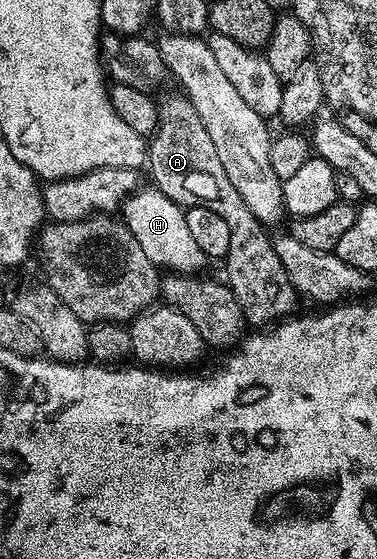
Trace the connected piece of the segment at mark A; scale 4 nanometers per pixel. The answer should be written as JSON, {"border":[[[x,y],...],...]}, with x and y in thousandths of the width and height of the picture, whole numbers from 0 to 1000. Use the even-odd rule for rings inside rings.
{"border":[[[477,163],[448,165],[430,177],[419,177],[416,184],[416,233],[406,238],[401,249],[390,258],[390,302],[406,313],[401,322],[403,335],[422,338],[443,354],[454,354],[467,365],[480,367],[483,372],[515,372],[523,365],[528,369],[549,369],[560,376],[570,376],[570,383],[581,383],[581,390],[592,390],[592,397],[602,397],[602,404],[613,411],[613,440],[602,447],[602,454],[592,462],[592,474],[597,472],[597,494],[607,515],[623,526],[623,533],[634,540],[634,547],[645,555],[653,574],[671,583],[703,583],[716,576],[743,576],[780,556],[777,551],[793,538],[793,524],[777,515],[772,497],[761,497],[761,483],[751,483],[751,469],[740,469],[740,458],[729,454],[724,445],[724,429],[716,424],[703,424],[708,415],[706,403],[687,397],[687,390],[676,390],[676,383],[666,383],[666,376],[655,376],[655,361],[645,361],[645,354],[634,347],[634,340],[623,340],[623,333],[613,333],[613,318],[602,318],[602,304],[592,304],[592,290],[581,290],[581,274],[570,270],[570,259],[560,254],[560,240],[549,240],[549,225],[538,225],[538,211],[528,211],[528,204],[517,204],[517,190],[507,190],[499,172],[483,168]]]}

